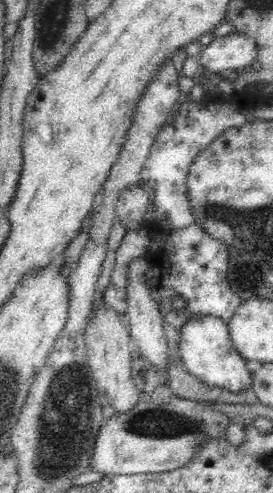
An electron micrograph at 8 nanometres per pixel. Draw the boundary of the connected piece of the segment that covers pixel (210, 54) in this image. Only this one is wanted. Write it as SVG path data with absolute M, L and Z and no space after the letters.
M230 34L217 38L202 46L198 63L208 72L230 72L232 75L243 70L255 60L257 45L242 35Z

